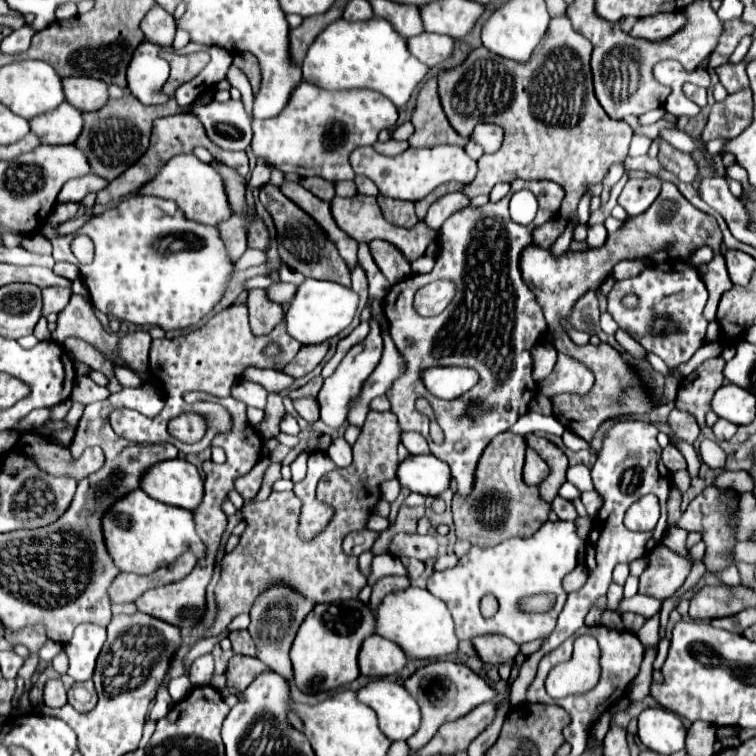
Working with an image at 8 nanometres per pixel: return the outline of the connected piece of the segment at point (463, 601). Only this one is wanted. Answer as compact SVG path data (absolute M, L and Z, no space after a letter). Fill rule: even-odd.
M548 520L536 534L528 538L510 538L494 548L472 546L468 554L458 558L458 564L454 568L434 572L428 578L428 590L434 596L442 598L450 608L456 624L456 636L460 640L470 640L480 634L504 634L516 644L546 638L554 630L556 618L568 598L566 590L562 588L562 580L576 568L576 552L580 546L582 540L576 534L574 522ZM480 590L494 594L500 604L498 612L486 620L486 626L482 626L480 616ZM534 594L556 594L556 606L542 614L520 612L516 608L518 598Z

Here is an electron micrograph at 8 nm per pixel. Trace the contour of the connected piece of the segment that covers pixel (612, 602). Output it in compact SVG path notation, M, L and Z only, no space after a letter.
M612 582L612 584L610 584L610 590L608 590L608 610L610 610L610 612L616 612L622 600L624 600L624 590L622 590L622 586L618 586L618 584Z

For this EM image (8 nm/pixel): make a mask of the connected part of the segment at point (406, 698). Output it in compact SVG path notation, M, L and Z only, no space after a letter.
M374 680L360 688L356 698L378 714L378 726L388 740L408 740L420 726L418 704L398 682Z

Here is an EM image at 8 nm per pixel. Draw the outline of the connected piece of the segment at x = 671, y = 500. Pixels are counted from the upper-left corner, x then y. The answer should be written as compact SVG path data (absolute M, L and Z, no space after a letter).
M672 486L670 488L670 494L668 494L668 522L672 524L674 520L678 520L680 518L680 498L682 498L682 494L680 494L680 490L676 490L676 486Z

